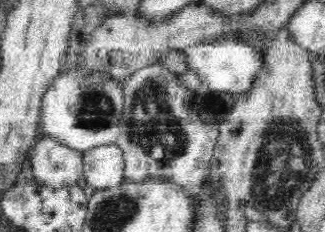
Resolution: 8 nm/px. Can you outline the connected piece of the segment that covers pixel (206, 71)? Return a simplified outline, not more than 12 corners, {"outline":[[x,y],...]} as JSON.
{"outline":[[248,42],[184,48],[188,70],[214,93],[245,94],[262,68]]}

